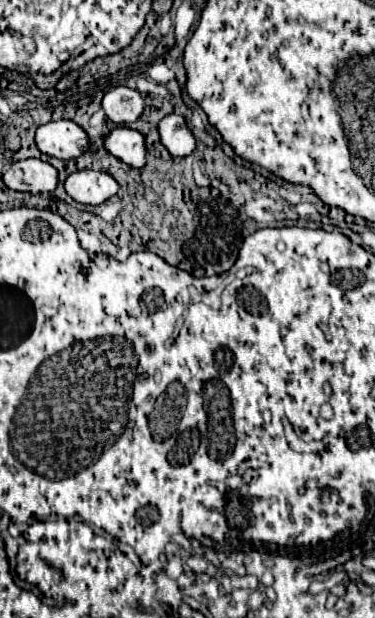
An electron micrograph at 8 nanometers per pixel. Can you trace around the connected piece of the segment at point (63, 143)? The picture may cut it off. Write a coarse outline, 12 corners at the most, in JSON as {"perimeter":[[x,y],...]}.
{"perimeter":[[71,120],[39,126],[35,142],[43,154],[79,158],[87,134]]}

